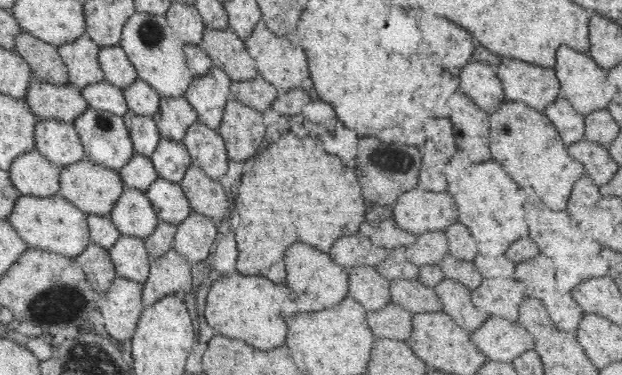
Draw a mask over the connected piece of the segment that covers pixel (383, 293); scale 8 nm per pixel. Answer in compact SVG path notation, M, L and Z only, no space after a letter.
M373 264L357 266L349 270L349 295L357 302L361 303L365 310L375 311L385 307L391 300L391 289L389 289L389 281L379 272L375 272Z

